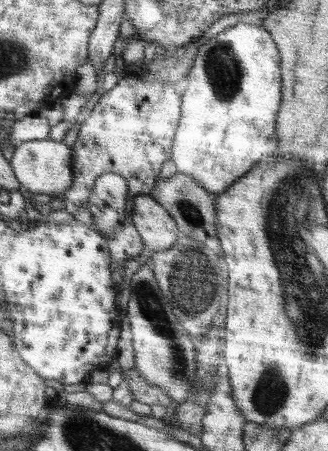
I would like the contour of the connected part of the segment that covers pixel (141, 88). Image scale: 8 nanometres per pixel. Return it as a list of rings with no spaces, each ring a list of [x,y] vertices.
[[[126,73],[122,80],[117,80],[116,86],[104,91],[100,100],[95,104],[90,116],[78,126],[78,139],[73,150],[73,183],[64,192],[64,208],[74,217],[74,221],[84,222],[92,226],[92,217],[87,210],[89,196],[94,188],[96,179],[104,173],[116,173],[127,180],[127,198],[137,194],[151,194],[154,183],[159,178],[160,168],[166,160],[171,160],[172,145],[181,115],[181,96],[174,85],[166,82],[146,80],[134,74]]]

